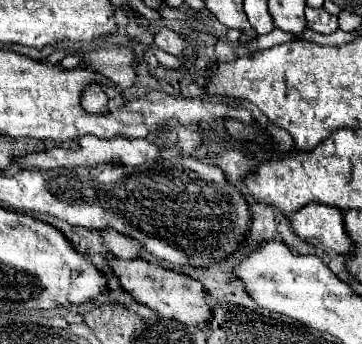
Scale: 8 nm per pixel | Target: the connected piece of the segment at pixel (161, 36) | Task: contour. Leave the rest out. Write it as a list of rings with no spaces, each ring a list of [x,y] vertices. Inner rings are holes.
[[[160,28],[156,34],[154,34],[154,44],[160,48],[160,50],[164,50],[164,52],[168,52],[168,54],[174,54],[174,56],[180,56],[182,54],[182,50],[184,50],[184,40],[176,34],[176,32],[172,32],[170,28]]]

